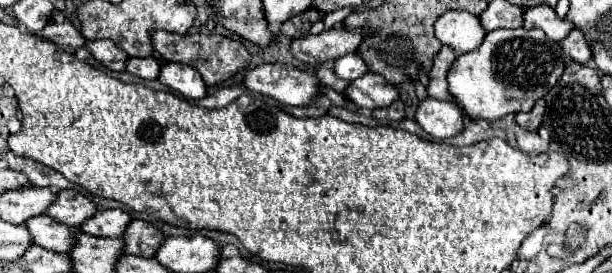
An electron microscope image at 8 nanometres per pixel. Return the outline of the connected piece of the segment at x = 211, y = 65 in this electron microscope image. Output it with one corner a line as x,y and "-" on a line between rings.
155,30
155,32
151,32
151,42
153,42
155,52
165,62
183,62
183,64
189,64
191,68
199,70
199,74
203,76
203,82
207,86
217,86
217,84
229,80
237,72
245,70
251,62
251,54
247,52
245,44
241,44
239,40
231,40
227,36
219,36
215,32
211,32
211,34
195,32
191,38
189,34
169,34
163,30

